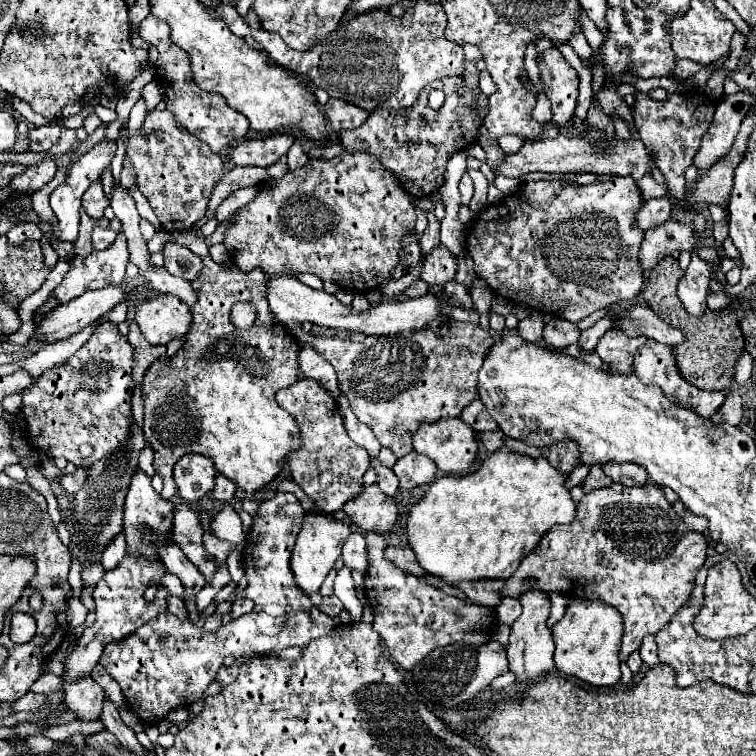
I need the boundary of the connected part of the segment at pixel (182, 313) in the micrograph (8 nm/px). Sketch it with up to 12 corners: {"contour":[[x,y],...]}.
{"contour":[[156,294],[136,306],[136,324],[150,344],[184,336],[188,306]]}

